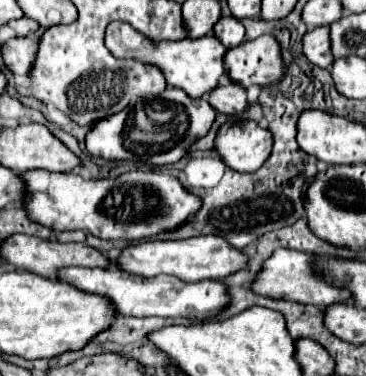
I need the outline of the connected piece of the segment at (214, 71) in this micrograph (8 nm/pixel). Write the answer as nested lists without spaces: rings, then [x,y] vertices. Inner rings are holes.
[[[113,21],[107,25],[107,33],[105,33],[105,47],[121,59],[137,59],[145,65],[157,65],[161,69],[161,73],[165,75],[167,83],[171,87],[179,87],[183,89],[189,97],[203,97],[207,95],[213,87],[217,87],[219,77],[223,75],[223,55],[225,55],[225,47],[217,41],[217,37],[213,33],[201,37],[201,39],[179,39],[179,41],[149,41],[145,35],[141,35],[137,29],[133,29],[127,23],[121,21]]]

